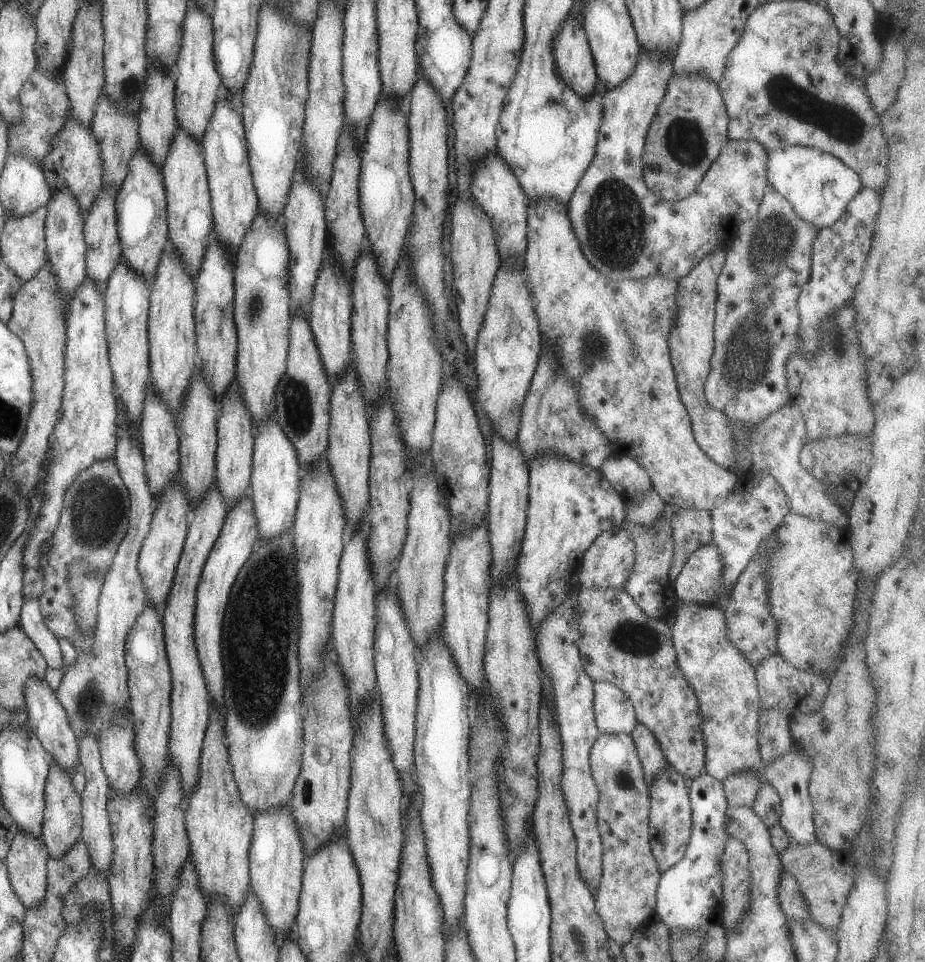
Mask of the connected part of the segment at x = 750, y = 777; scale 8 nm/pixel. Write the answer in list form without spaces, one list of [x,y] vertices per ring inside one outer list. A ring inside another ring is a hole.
[[[733,772],[727,778],[723,778],[723,794],[728,806],[752,808],[755,795],[762,783],[753,772]]]

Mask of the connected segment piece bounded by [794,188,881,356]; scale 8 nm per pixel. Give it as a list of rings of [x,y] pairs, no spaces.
[[[862,188],[845,205],[844,213],[831,226],[823,227],[811,242],[811,266],[809,276],[797,296],[799,326],[795,332],[797,347],[794,352],[811,356],[819,350],[819,324],[823,318],[837,312],[854,297],[863,264],[869,248],[873,226],[881,208],[881,196],[872,188]]]

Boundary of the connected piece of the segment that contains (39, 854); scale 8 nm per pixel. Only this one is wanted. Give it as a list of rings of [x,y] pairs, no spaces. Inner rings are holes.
[[[19,831],[15,833],[4,865],[13,892],[20,899],[25,912],[35,908],[45,898],[47,861],[47,849],[40,838]]]

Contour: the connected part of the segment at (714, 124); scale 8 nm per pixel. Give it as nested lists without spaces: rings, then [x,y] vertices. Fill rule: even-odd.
[[[697,72],[672,74],[645,135],[641,155],[645,186],[668,203],[687,198],[728,139],[726,110],[715,82]]]

